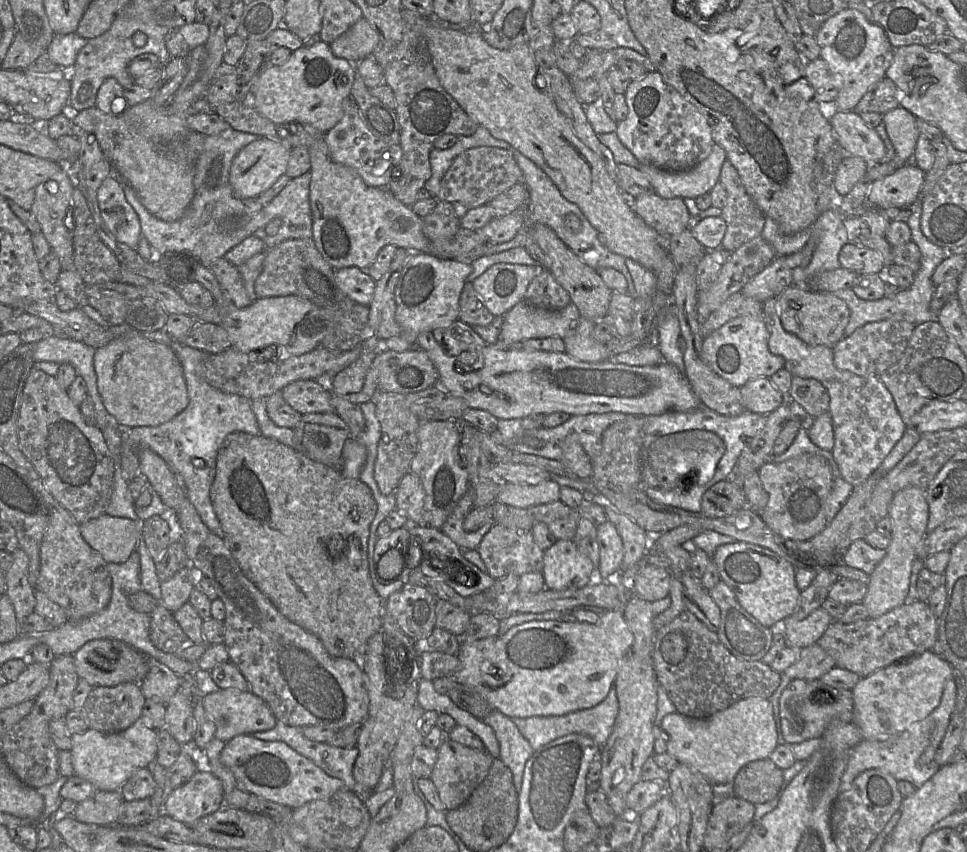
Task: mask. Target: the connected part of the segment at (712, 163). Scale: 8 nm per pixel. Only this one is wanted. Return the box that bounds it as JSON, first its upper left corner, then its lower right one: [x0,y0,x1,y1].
[639,144,727,199]

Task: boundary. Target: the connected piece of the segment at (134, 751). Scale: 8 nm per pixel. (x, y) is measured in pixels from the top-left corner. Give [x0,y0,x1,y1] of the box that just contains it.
[71,716,157,791]

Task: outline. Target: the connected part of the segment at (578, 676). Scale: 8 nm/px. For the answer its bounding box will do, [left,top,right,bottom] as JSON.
[433,611,634,718]

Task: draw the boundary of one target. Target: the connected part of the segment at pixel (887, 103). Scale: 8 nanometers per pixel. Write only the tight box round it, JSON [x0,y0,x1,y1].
[855,76,900,114]

